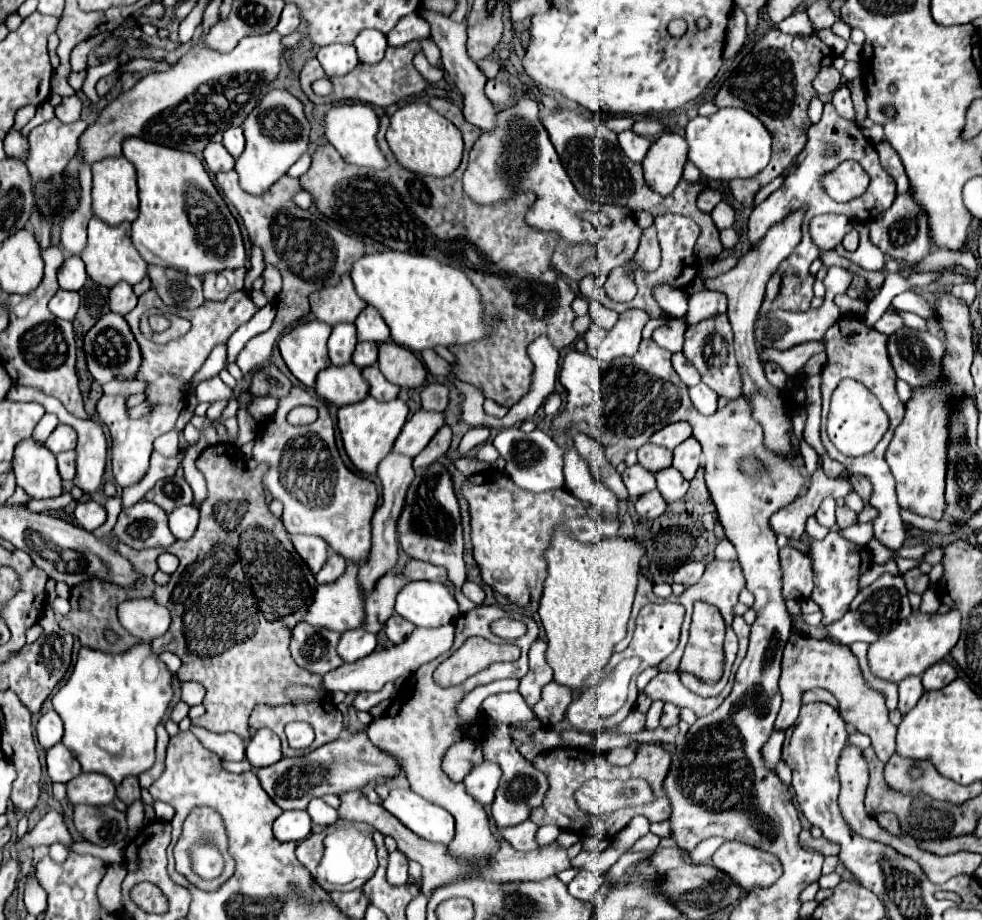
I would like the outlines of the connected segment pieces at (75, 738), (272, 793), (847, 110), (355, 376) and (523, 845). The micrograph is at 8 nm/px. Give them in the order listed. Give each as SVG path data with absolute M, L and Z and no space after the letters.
M126 600L118 606L120 624L138 638L138 644L132 646L128 652L122 654L108 654L92 648L80 648L78 662L68 678L66 686L60 688L54 698L54 710L60 714L64 722L64 738L62 742L72 750L76 760L82 766L82 772L100 772L112 778L114 784L120 784L126 776L138 776L152 768L154 764L154 746L156 746L156 732L154 728L162 722L166 710L172 702L172 674L166 664L152 652L152 640L164 636L170 628L170 612L168 608L156 604L154 600Z
M364 732L352 734L350 738L338 738L336 742L316 748L308 756L282 758L278 764L256 770L262 788L282 810L306 810L312 798L364 788L376 778L392 778L396 774L400 774L398 762L376 748Z
M842 84L834 96L832 96L832 106L836 108L836 112L840 112L840 116L844 116L850 122L856 122L856 114L854 114L854 106L852 106L852 98L850 98L850 90L846 84Z
M356 364L328 366L316 378L316 394L336 406L346 406L368 396L368 382Z
M526 820L514 828L504 828L502 838L506 842L510 842L516 850L528 852L528 850L534 850L538 846L536 844L536 830L538 830L538 826L532 824L530 820Z

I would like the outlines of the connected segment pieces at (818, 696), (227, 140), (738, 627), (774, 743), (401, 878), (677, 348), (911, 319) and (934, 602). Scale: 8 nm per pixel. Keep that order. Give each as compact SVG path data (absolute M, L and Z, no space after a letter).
M812 688L812 690L808 690L808 692L802 696L802 702L804 702L804 704L812 704L812 702L828 702L828 704L832 704L834 708L838 708L836 698L832 696L832 692L828 692L828 690L824 690L824 688Z
M228 128L224 132L224 140L222 140L224 148L234 156L238 158L242 152L244 152L244 134L242 134L242 128Z
M736 616L732 622L732 628L740 640L740 650L738 650L738 656L736 656L736 662L734 662L734 668L738 668L738 664L742 662L744 654L746 654L746 648L748 648L748 634L750 634L750 626L744 622L742 616Z
M774 730L770 740L766 742L766 746L762 748L762 756L768 764L770 770L774 770L776 762L780 760L780 748L782 748L782 742L784 742L784 730Z
M392 852L388 858L388 872L386 878L390 884L400 886L400 884L408 884L408 858L402 852Z
M672 318L668 324L660 326L658 330L654 330L652 338L654 342L670 352L682 352L682 344L684 344L684 332L686 332L686 322L682 318Z
M890 306L887 309L887 312L898 314L902 318L902 320L904 320L904 324L906 324L908 328L916 328L916 330L926 330L926 322L924 322L924 318L920 318L920 316L916 316L916 314L910 314L910 312L897 310L893 306Z
M928 588L924 594L922 594L922 606L919 608L919 612L934 614L940 606L941 600L936 590Z

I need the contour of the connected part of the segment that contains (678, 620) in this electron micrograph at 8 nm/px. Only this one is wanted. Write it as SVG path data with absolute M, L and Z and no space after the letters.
M664 602L664 604L648 604L648 606L644 606L644 608L640 610L638 618L636 618L636 630L634 630L632 642L628 644L628 648L626 648L620 656L612 656L612 658L610 658L608 668L610 668L610 666L616 666L620 660L630 658L630 656L640 656L640 658L642 658L642 664L640 664L636 676L638 676L642 670L646 670L648 666L660 664L660 662L662 662L668 654L672 654L672 650L676 648L678 636L680 636L682 620L684 620L684 606L680 606L680 604Z

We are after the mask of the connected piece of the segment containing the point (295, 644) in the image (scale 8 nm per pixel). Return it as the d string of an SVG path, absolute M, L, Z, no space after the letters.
M298 622L290 640L292 658L298 666L324 676L326 672L344 664L336 652L340 636L342 634L328 628L312 628L308 622Z

